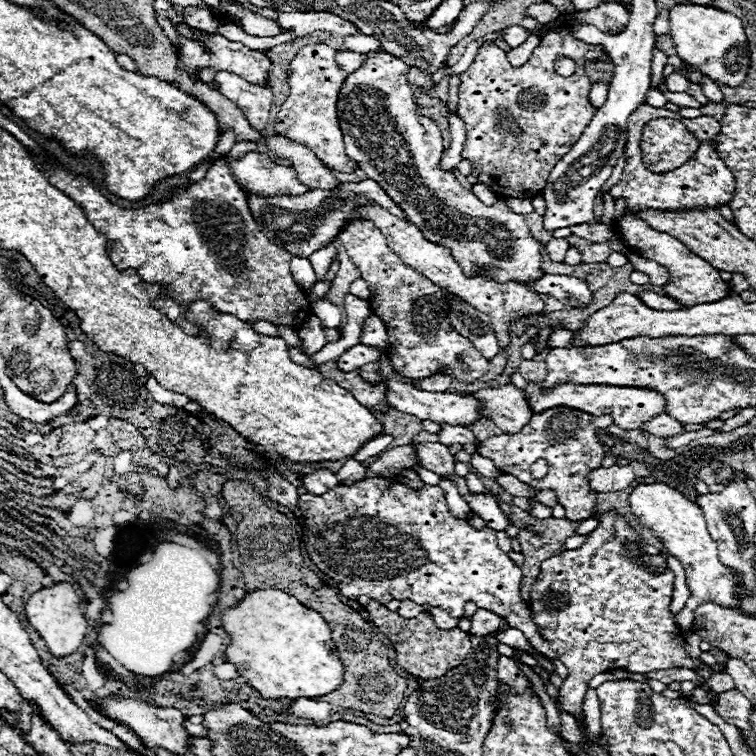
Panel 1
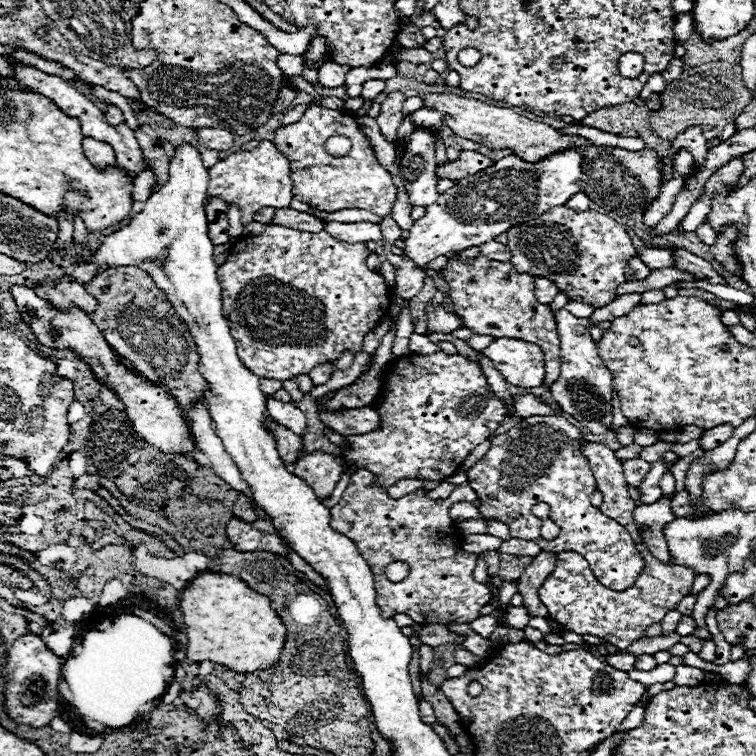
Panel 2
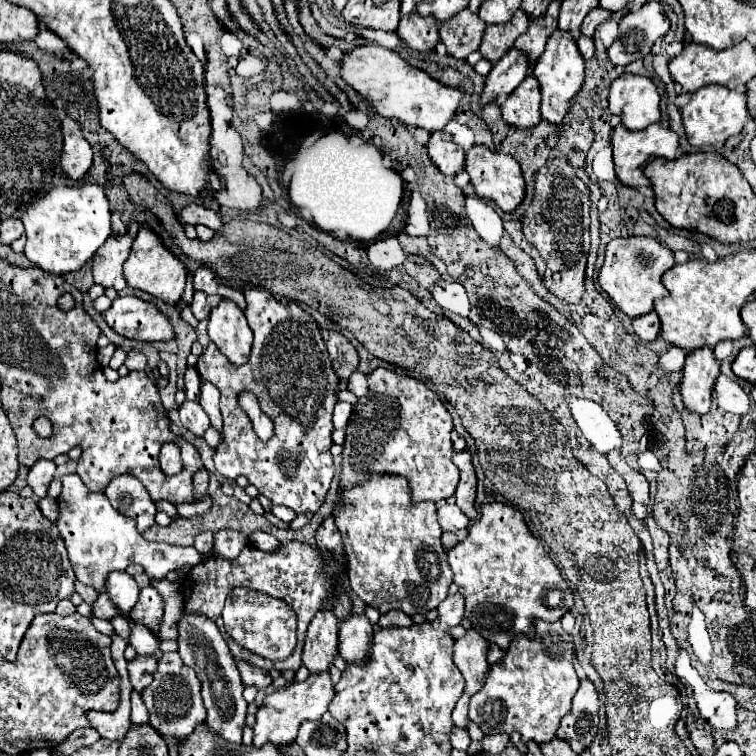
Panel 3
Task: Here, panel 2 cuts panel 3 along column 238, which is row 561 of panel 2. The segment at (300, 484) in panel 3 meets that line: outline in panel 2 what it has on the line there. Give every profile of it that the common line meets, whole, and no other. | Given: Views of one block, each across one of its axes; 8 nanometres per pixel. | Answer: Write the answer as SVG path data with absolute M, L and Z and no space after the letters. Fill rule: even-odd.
M362 468L352 476L344 496L330 510L332 526L338 526L338 532L344 532L366 558L374 576L378 604L386 618L402 612L418 624L466 624L480 616L492 594L474 580L472 572L478 554L462 550L464 536L452 524L450 508L456 502L474 502L478 496L468 482L456 486L447 499L434 500L426 492L426 488L420 488L394 500L386 488L374 482L374 474ZM396 560L408 562L412 572L402 582L390 582L384 574L386 566Z

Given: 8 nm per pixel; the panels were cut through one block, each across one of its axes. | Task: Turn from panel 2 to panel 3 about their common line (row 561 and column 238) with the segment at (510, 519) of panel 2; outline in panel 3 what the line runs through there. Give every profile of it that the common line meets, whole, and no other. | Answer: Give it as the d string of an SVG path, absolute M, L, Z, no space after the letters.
M234 588L228 594L228 600L222 610L222 620L226 632L244 648L270 658L270 660L286 660L296 646L296 616L284 600L272 598L258 590Z

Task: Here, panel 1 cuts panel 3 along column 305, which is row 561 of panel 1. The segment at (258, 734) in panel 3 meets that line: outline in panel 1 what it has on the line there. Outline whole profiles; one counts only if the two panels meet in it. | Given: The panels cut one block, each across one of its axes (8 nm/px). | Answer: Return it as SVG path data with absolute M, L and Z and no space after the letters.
M660 482L636 486L630 494L630 506L632 506L632 512L640 518L640 522L656 532L666 552L676 556L686 570L686 584L690 588L690 598L686 606L682 608L682 612L674 618L682 630L692 628L694 610L704 602L716 602L716 604L722 604L724 608L738 610L740 598L736 598L736 588L738 588L736 570L720 562L716 542L706 530L706 520L700 506L684 498L678 490Z

